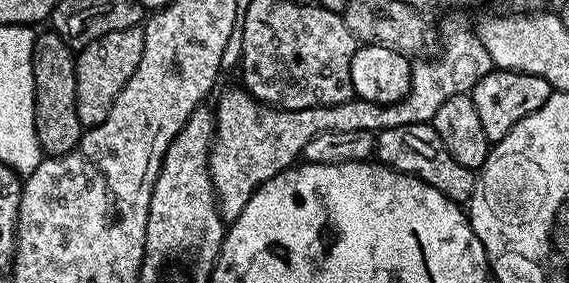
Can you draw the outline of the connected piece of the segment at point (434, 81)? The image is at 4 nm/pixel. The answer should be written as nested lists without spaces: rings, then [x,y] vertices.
[[[447,27],[443,31],[443,52],[436,59],[427,59],[424,63],[416,62],[411,69],[411,84],[409,85],[409,93],[399,103],[374,103],[373,101],[365,101],[358,97],[351,98],[347,103],[338,103],[332,107],[314,107],[313,109],[297,109],[296,111],[286,111],[280,107],[268,107],[265,103],[260,103],[254,99],[250,93],[242,86],[236,85],[232,91],[227,91],[219,99],[219,104],[214,104],[215,112],[215,140],[211,142],[211,156],[209,157],[209,173],[211,180],[215,186],[215,196],[219,198],[219,210],[223,213],[224,224],[230,225],[235,222],[237,217],[241,217],[241,209],[245,209],[245,205],[249,205],[249,197],[253,197],[253,193],[262,183],[269,181],[273,177],[277,177],[277,173],[281,173],[285,168],[292,166],[302,156],[305,145],[309,145],[309,141],[313,141],[313,137],[317,137],[317,133],[325,133],[333,129],[345,129],[346,131],[370,131],[378,133],[385,129],[397,129],[401,125],[417,125],[418,123],[430,123],[431,119],[437,113],[437,109],[441,109],[441,105],[445,105],[445,101],[449,101],[449,97],[457,97],[458,95],[468,94],[477,85],[477,81],[481,81],[481,77],[485,77],[493,69],[493,64],[489,53],[485,49],[485,45],[481,45],[478,34],[474,30],[471,31],[467,27]]]

